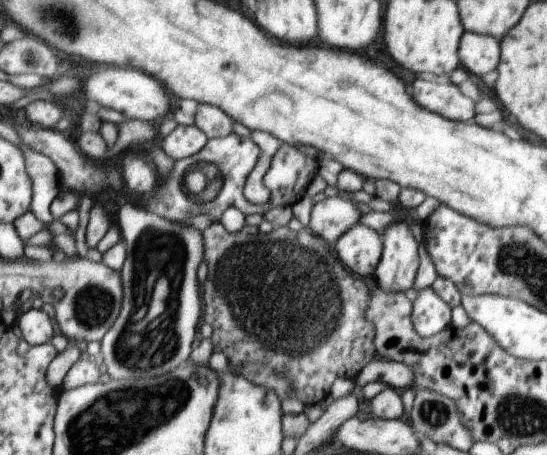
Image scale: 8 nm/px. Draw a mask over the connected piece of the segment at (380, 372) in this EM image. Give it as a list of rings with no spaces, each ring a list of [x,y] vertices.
[[[385,358],[370,363],[355,379],[355,383],[360,387],[371,382],[382,382],[394,389],[415,387],[414,373],[410,366]]]

